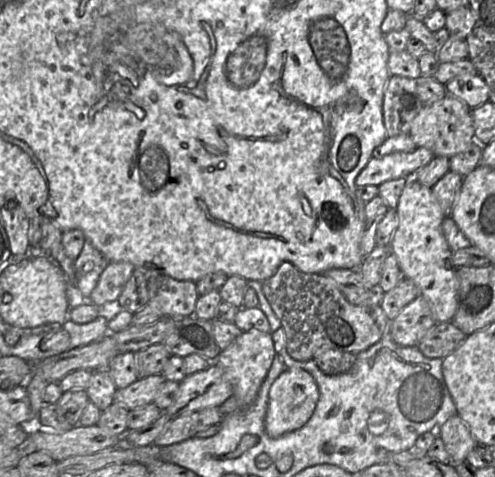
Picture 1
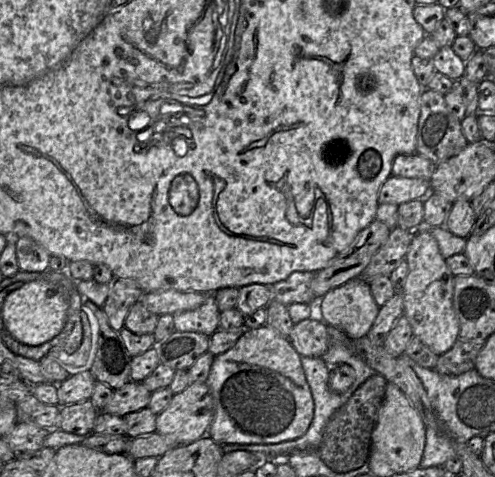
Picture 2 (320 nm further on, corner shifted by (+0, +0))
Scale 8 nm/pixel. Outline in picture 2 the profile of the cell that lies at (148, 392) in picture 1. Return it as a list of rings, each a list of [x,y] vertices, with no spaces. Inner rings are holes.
[[[129,381],[114,390],[111,399],[100,412],[124,417],[148,407],[150,397],[151,392],[141,382]]]

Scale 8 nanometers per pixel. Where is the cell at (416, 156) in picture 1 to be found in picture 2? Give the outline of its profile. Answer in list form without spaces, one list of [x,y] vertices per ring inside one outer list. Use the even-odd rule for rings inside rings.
[[[391,175],[379,190],[378,202],[400,205],[419,199],[429,192],[432,192],[430,180]]]

